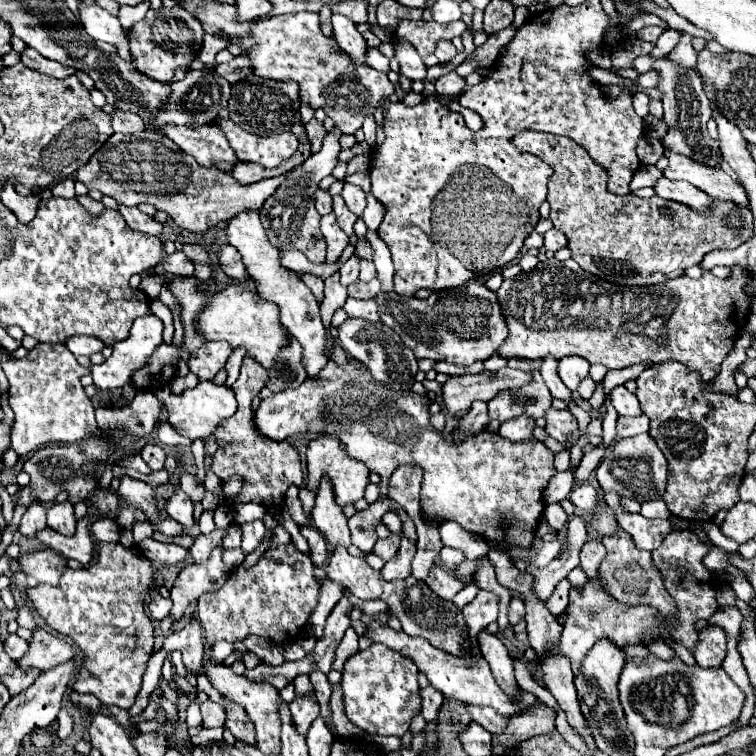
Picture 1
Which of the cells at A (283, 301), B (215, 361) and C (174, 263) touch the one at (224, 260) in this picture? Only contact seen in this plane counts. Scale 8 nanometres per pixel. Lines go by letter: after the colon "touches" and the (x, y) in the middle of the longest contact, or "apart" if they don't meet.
A: touches (241, 260)
B: apart
C: apart

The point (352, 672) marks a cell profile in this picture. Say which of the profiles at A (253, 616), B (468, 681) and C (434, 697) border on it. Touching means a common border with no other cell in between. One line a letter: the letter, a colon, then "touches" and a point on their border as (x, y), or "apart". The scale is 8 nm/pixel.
A: apart
B: touches (400, 653)
C: touches (421, 699)

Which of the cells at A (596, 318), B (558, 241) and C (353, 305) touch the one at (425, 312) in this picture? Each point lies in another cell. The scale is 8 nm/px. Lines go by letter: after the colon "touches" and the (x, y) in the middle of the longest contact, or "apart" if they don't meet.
A: touches (504, 319)
B: apart
C: touches (378, 308)

